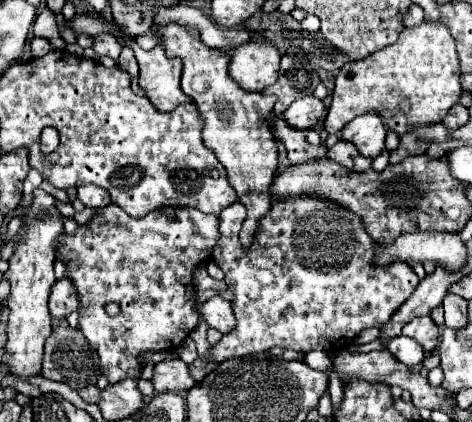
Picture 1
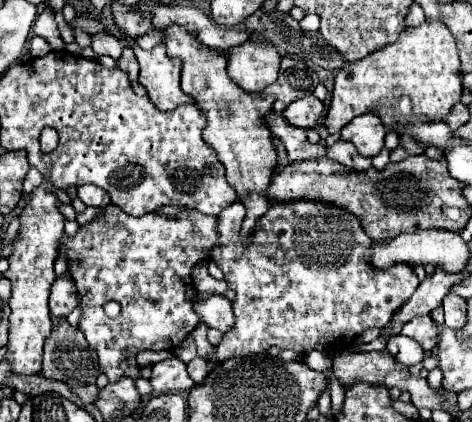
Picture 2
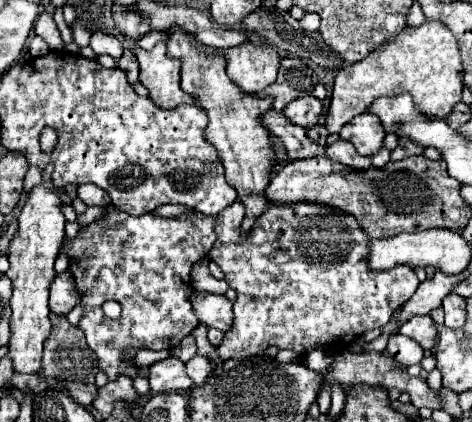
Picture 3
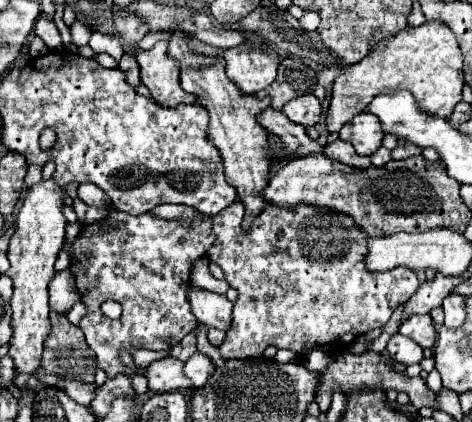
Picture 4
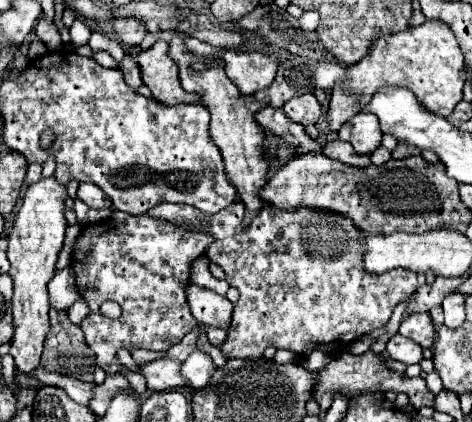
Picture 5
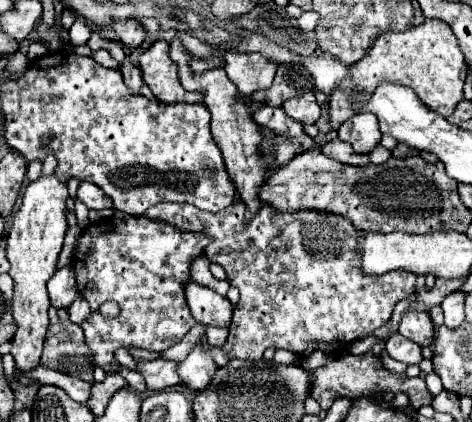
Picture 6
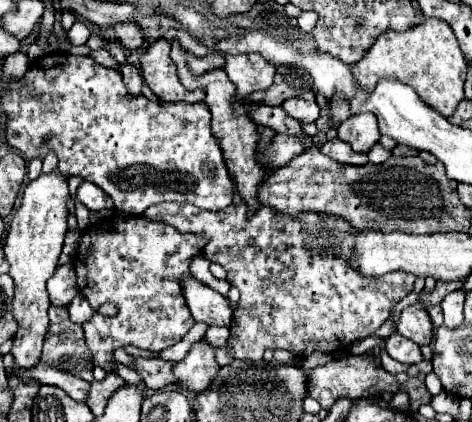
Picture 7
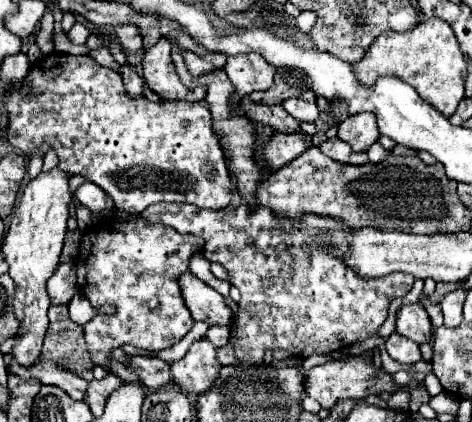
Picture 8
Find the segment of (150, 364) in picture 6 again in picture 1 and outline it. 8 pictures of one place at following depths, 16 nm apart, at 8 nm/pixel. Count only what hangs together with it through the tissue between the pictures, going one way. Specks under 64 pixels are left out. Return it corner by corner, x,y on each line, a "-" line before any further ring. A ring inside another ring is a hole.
172,358
158,362
154,366
152,384
154,384
154,394
162,394
162,392
186,392
196,382
188,374
188,366
182,360

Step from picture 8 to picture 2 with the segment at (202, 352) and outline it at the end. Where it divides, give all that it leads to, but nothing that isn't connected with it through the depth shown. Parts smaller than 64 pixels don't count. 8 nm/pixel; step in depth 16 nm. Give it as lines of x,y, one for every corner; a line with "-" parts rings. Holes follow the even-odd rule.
196,356
192,362
188,362
186,364
186,368
188,368
188,376
192,376
192,380
194,380
194,384
202,384
204,380
206,380
206,376
208,376
208,366
210,366
210,362
206,360
206,358
202,358
202,356

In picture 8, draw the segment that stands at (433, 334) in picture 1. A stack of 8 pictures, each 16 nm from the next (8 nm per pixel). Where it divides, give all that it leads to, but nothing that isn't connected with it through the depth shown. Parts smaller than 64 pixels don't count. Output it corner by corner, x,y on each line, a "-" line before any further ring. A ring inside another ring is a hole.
406,304
398,310
396,332
422,344
432,338
432,324
426,310
420,304

